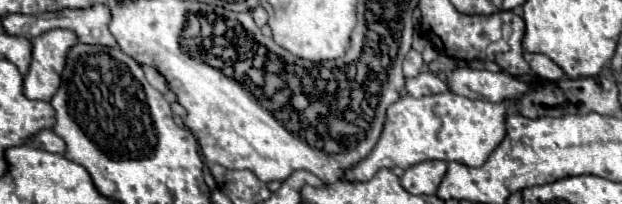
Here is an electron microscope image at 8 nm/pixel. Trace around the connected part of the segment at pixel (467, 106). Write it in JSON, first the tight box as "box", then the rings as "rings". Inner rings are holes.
{"box":[346,92,512,180],"rings":[[[452,92],[430,94],[422,98],[402,96],[388,108],[382,136],[368,158],[350,168],[346,180],[370,180],[380,168],[410,168],[424,160],[462,162],[468,166],[482,166],[490,152],[506,136],[506,114],[512,102],[482,102],[456,96]]]}

